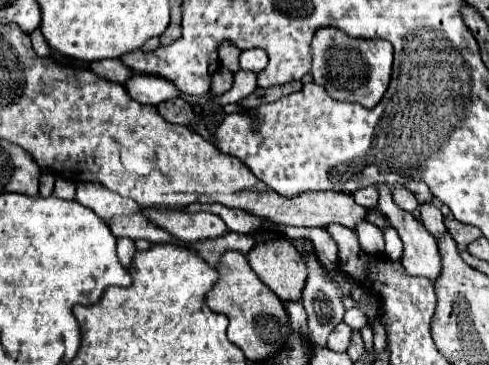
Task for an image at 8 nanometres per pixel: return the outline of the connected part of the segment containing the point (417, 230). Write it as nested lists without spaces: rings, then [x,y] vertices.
[[[378,184],[378,210],[386,216],[390,226],[400,234],[404,244],[402,266],[410,276],[426,276],[432,282],[440,272],[440,256],[436,238],[426,232],[424,224],[420,224],[410,212],[398,208],[392,200],[392,190],[388,184]]]

